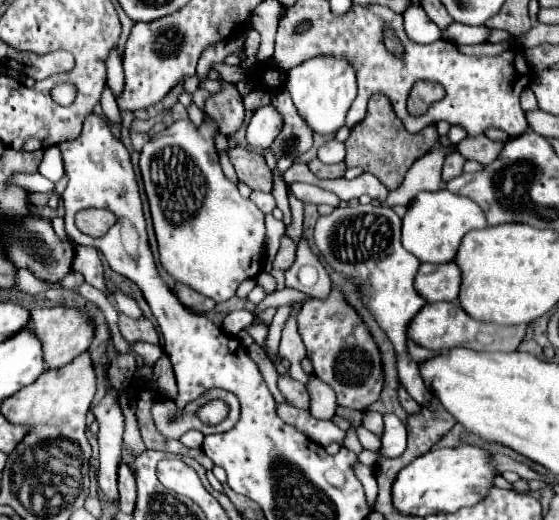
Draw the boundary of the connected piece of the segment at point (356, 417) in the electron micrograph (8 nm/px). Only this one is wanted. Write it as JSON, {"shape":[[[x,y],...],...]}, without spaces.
{"shape":[[[338,406],[336,408],[336,414],[339,416],[345,416],[345,418],[349,419],[351,425],[355,427],[361,425],[364,417],[364,412],[362,411],[351,410],[348,408],[343,408],[341,406]]]}

